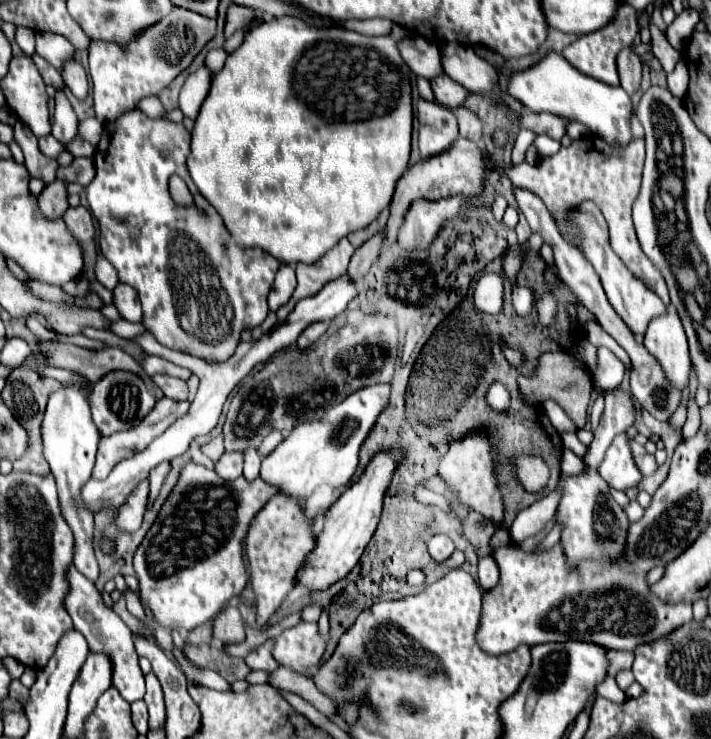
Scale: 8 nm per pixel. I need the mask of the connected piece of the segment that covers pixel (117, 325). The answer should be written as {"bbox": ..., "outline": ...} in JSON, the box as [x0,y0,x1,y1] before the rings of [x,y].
{"bbox":[112,320,146,338],"outline":[[[116,320],[112,322],[112,332],[118,334],[118,336],[124,336],[124,338],[136,338],[140,334],[146,334],[146,326],[142,326],[142,322],[138,324],[132,324],[128,320]]]}

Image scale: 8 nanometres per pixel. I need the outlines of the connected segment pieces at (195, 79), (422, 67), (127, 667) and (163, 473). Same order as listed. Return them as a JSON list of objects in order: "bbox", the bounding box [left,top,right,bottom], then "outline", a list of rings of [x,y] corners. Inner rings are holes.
[{"bbox":[180,66,212,118],"outline":[[[204,66],[186,78],[186,82],[180,90],[180,110],[184,112],[184,116],[196,118],[208,90],[210,90],[210,80],[212,80],[210,72]]]},{"bbox":[400,36,444,80],"outline":[[[420,36],[404,38],[400,42],[400,54],[408,62],[410,70],[416,76],[424,76],[428,80],[434,80],[436,76],[444,74],[440,52],[434,42],[428,42]]]},{"bbox":[64,566,146,702],"outline":[[[70,566],[68,578],[70,578],[70,592],[66,596],[64,606],[74,620],[74,628],[84,634],[84,638],[88,640],[90,652],[102,652],[110,658],[110,662],[112,662],[112,686],[116,686],[116,690],[122,694],[122,698],[126,702],[142,700],[146,694],[146,684],[144,684],[144,674],[138,666],[138,654],[134,648],[132,630],[120,620],[120,616],[112,608],[106,606],[102,594],[94,586],[94,582],[84,578],[78,570],[74,570],[74,566]]]},{"bbox":[150,462,172,502],"outline":[[[162,462],[162,464],[158,464],[158,466],[150,472],[150,502],[154,502],[154,500],[158,498],[160,488],[162,488],[162,484],[164,484],[170,468],[172,468],[170,462]]]}]

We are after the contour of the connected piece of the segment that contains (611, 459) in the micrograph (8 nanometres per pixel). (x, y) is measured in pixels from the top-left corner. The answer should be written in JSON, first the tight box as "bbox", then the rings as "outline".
{"bbox":[598,434,642,490],"outline":[[[620,434],[614,438],[598,470],[602,478],[616,490],[628,490],[640,482],[642,474],[636,470],[632,462],[632,452],[630,452],[626,434]]]}

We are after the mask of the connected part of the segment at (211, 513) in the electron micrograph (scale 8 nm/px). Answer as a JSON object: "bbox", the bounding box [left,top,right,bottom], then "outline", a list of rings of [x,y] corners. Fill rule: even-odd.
{"bbox":[134,464,276,632],"outline":[[[188,464],[182,470],[174,492],[164,502],[156,522],[134,554],[134,570],[140,584],[140,602],[150,608],[152,618],[162,628],[166,628],[168,632],[190,632],[214,618],[226,602],[242,594],[244,586],[248,584],[248,572],[242,560],[242,540],[246,536],[250,520],[274,494],[276,490],[272,490],[272,486],[268,486],[260,478],[248,482],[240,476],[232,482],[224,482],[214,470],[198,464]]]}

